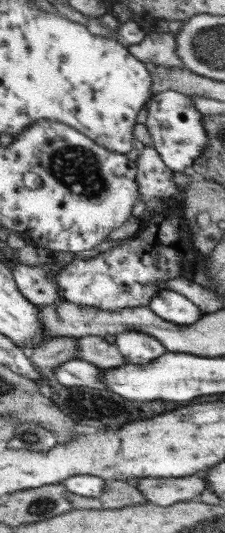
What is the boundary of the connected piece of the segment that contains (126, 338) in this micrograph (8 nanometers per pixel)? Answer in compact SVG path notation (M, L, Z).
M125 331L116 335L115 344L128 364L144 365L167 352L155 337L139 331Z

